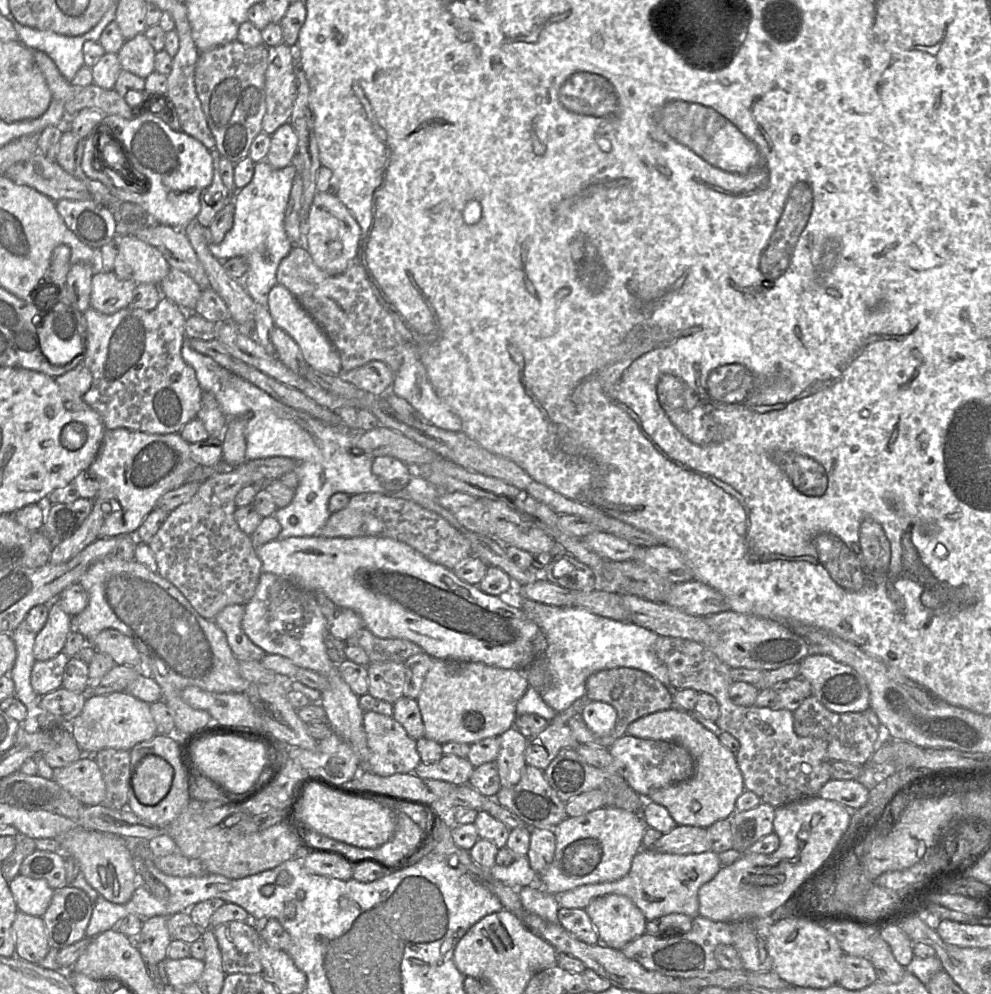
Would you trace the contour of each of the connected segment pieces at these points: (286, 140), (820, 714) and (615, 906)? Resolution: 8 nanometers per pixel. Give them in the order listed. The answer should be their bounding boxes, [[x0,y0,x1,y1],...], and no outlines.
[[266,122,298,169],[793,696,878,765],[585,895,647,950]]

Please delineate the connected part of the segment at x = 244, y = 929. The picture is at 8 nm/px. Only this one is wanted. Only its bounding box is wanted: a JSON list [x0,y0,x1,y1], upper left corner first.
[213,915,266,974]

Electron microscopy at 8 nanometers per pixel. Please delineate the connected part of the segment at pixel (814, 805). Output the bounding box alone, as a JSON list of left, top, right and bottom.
[698,796,851,922]

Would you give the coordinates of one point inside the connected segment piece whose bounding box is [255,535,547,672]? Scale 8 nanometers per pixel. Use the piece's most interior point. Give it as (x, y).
(398, 593)

